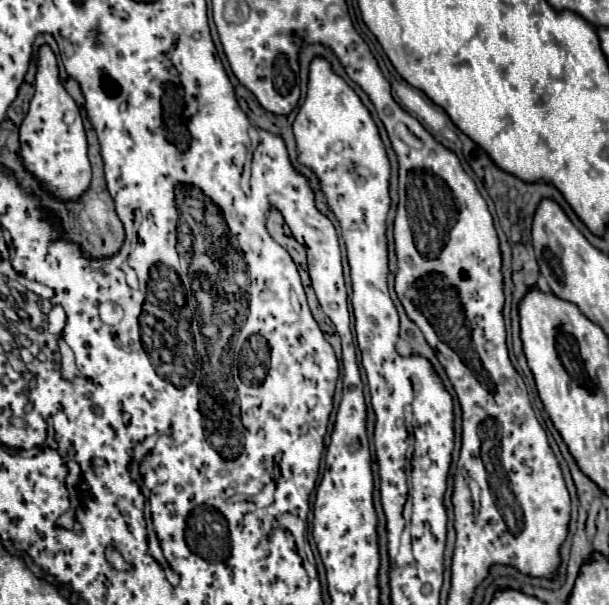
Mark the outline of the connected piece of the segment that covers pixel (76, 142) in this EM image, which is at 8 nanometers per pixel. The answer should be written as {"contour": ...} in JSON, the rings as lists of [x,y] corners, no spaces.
{"contour":[[[41,45],[37,53],[37,75],[35,75],[35,97],[31,109],[19,131],[21,155],[27,171],[31,171],[41,187],[57,199],[77,199],[91,183],[91,165],[87,159],[87,139],[79,107],[69,97],[59,81],[57,57],[49,45]]]}

